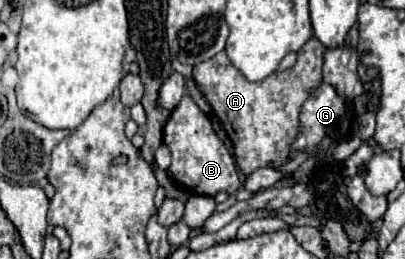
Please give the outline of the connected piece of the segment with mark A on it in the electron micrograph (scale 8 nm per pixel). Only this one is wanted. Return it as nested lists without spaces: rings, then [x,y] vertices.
[[[311,37],[299,51],[297,63],[291,69],[275,71],[263,81],[251,83],[247,81],[227,59],[225,51],[215,55],[209,61],[197,63],[193,67],[193,77],[201,93],[205,95],[209,105],[213,107],[221,127],[233,143],[233,153],[243,175],[253,173],[267,163],[275,167],[287,163],[287,153],[291,141],[297,137],[299,109],[309,95],[311,87],[321,83],[321,67],[323,67],[323,51],[325,47],[317,37]]]

